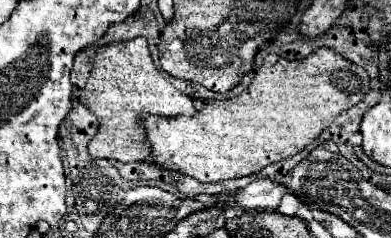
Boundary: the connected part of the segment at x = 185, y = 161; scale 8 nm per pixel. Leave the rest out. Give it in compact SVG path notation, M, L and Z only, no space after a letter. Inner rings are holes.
M319 48L303 60L285 60L281 56L269 54L251 86L225 102L205 102L205 108L195 116L179 118L149 118L147 138L153 146L151 160L167 170L193 176L199 182L221 182L229 178L241 178L261 172L273 162L287 160L307 148L319 134L331 126L331 122L345 110L359 104L371 90L371 80L365 68L345 60L331 48Z

